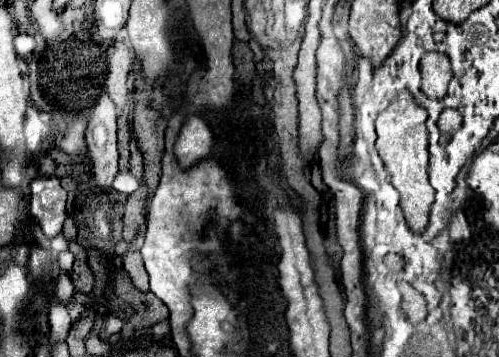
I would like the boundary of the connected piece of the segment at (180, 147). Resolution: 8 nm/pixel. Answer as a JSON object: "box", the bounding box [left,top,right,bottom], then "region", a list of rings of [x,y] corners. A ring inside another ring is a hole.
{"box":[175,117,213,167],"region":[[[187,117],[187,121],[181,127],[181,137],[175,143],[175,155],[179,159],[179,165],[187,167],[191,163],[197,163],[201,157],[207,157],[211,153],[213,135],[207,123],[201,117]]]}

